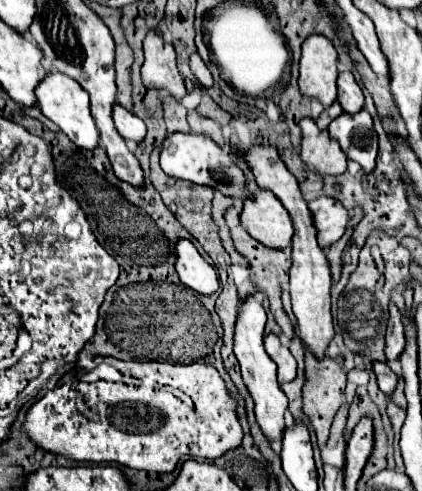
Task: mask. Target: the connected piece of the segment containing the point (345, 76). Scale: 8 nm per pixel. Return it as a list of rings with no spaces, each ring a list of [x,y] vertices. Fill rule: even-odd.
[[[342,71],[338,75],[338,101],[346,113],[358,113],[364,105],[362,89],[350,71]]]

